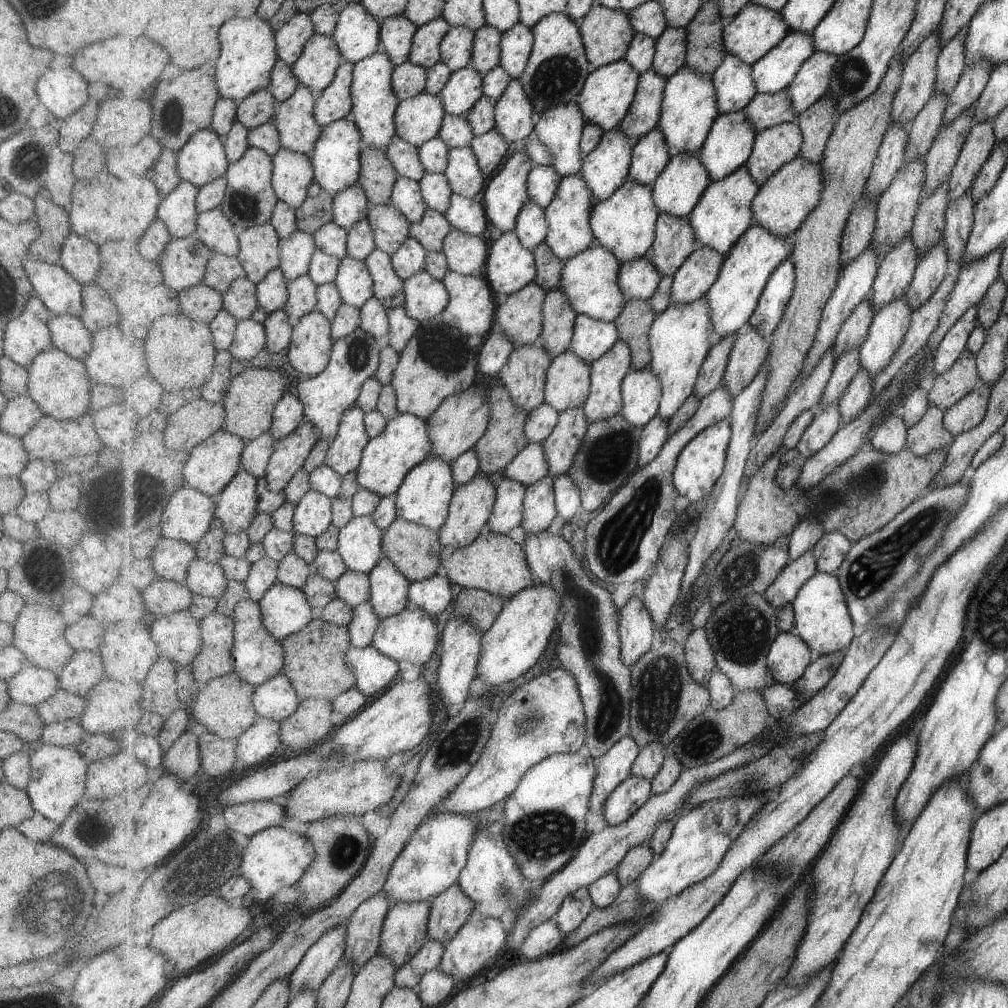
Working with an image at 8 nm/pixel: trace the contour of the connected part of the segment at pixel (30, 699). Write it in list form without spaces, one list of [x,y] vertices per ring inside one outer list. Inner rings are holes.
[[[27,666],[5,680],[5,686],[10,702],[33,707],[55,694],[57,678],[49,670]]]

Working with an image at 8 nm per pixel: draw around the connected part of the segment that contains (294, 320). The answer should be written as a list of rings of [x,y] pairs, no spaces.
[[[309,274],[297,278],[297,280],[287,282],[289,301],[285,306],[285,312],[289,316],[289,321],[294,328],[299,322],[317,309],[318,285],[311,279]]]

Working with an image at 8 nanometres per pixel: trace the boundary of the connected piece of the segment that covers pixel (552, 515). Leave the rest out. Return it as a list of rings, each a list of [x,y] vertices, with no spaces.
[[[548,475],[526,488],[522,528],[526,536],[539,535],[551,526],[557,516],[554,478]]]

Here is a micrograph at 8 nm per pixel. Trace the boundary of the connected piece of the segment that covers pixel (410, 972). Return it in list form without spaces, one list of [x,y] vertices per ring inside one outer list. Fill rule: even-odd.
[[[428,939],[425,946],[407,962],[407,965],[398,968],[396,986],[417,988],[429,970],[440,968],[445,950],[445,944]]]

